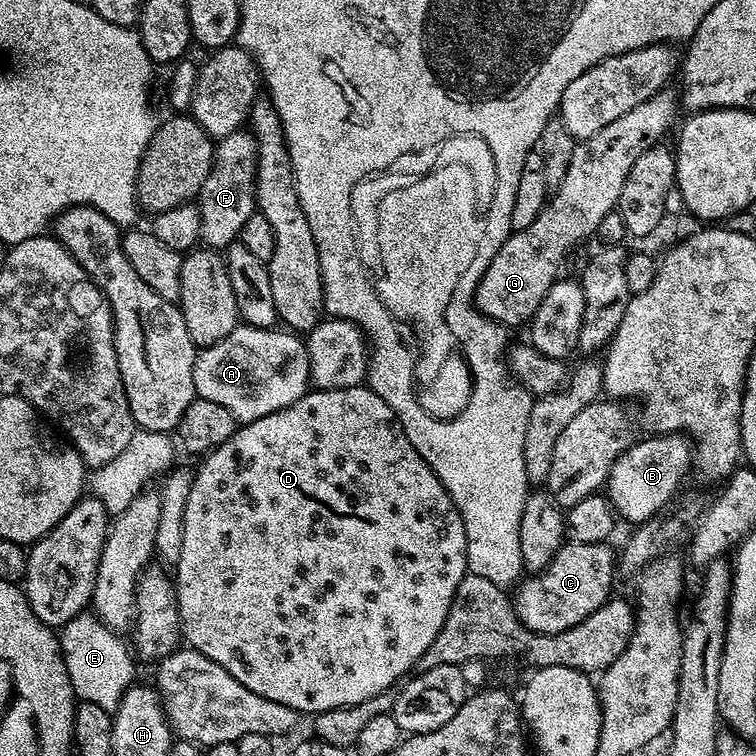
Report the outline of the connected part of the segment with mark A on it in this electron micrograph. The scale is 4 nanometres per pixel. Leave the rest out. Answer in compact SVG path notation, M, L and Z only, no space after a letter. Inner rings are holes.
M239 324L222 341L201 349L193 377L199 399L227 408L238 424L249 424L288 408L307 393L311 383L307 343L290 330Z

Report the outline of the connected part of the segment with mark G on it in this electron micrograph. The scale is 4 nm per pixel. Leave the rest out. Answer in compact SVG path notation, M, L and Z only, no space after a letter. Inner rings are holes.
M665 86L646 102L638 102L634 110L626 110L622 118L614 118L610 126L602 126L598 134L577 143L574 158L570 158L570 166L566 166L566 178L562 178L559 186L549 195L548 203L544 205L538 218L534 218L534 222L530 222L526 230L509 234L506 242L502 242L498 254L494 254L490 266L480 276L476 287L476 308L481 314L505 326L527 325L531 321L542 298L546 298L546 290L550 290L550 286L555 284L561 275L560 267L564 264L564 255L567 254L568 248L582 243L587 236L595 237L598 222L602 222L606 214L617 211L622 186L626 183L626 174L630 174L630 166L634 166L635 160L642 155L642 150L650 150L650 146L665 139L663 136L667 134L668 127L677 123L676 111L681 111L681 108L682 101L677 89Z

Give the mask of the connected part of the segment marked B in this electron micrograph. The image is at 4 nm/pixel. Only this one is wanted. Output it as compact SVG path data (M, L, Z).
M652 434L649 440L637 439L614 462L608 475L606 495L612 511L621 521L629 520L632 526L640 526L653 518L672 500L680 488L688 468L694 464L694 444L683 434Z

